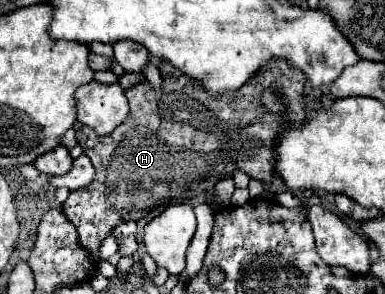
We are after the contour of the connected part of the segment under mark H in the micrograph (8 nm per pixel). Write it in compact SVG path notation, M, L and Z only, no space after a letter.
M273 58L259 70L245 86L235 90L233 94L213 98L207 94L205 86L201 82L189 78L187 74L181 74L175 66L169 66L169 62L159 64L163 84L161 88L153 88L147 80L139 82L137 86L131 86L125 90L125 96L129 100L129 118L113 134L99 136L95 130L87 126L79 126L75 132L77 144L83 148L83 152L91 158L91 164L95 168L93 182L81 190L75 190L69 194L69 198L63 204L63 214L77 226L77 234L81 238L81 246L89 252L97 252L101 246L101 240L111 236L113 228L127 220L141 220L149 214L159 214L159 210L165 210L173 202L183 202L193 196L199 196L207 190L211 190L219 180L229 178L231 172L239 166L247 176L269 182L273 176L273 142L279 136L279 130L283 128L283 116L267 114L259 106L259 96L265 88L277 88L285 94L285 102L289 106L285 118L293 124L301 124L301 120L307 116L305 108L305 74L301 70L293 70L289 62L283 58Z

